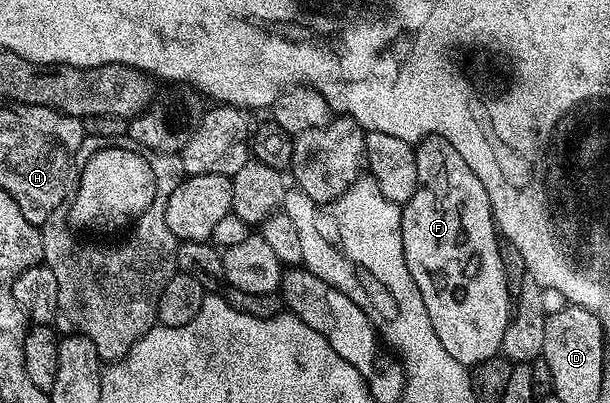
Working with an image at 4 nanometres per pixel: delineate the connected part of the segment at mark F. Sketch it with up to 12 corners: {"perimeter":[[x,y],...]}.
{"perimeter":[[432,133],[402,204],[405,261],[464,367],[513,310],[481,181]]}

